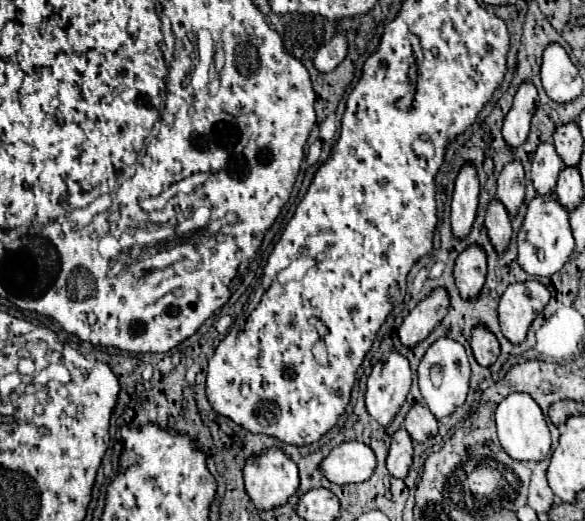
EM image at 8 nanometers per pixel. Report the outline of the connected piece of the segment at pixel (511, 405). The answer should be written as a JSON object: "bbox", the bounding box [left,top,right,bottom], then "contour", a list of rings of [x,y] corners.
{"bbox":[495,392,551,462],"contour":[[[515,392],[513,396],[507,396],[495,412],[497,418],[497,434],[503,450],[519,462],[541,462],[551,450],[551,434],[547,428],[547,422],[543,418],[541,408],[531,396]]]}

